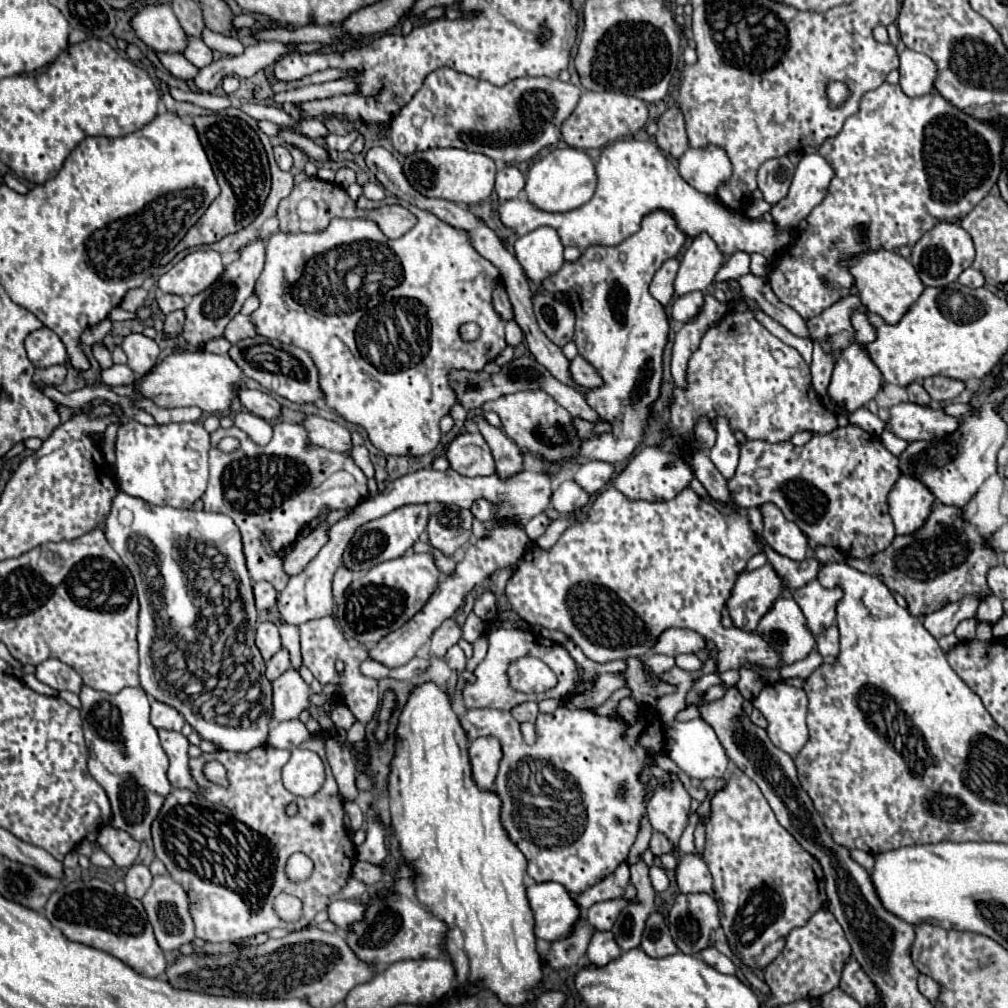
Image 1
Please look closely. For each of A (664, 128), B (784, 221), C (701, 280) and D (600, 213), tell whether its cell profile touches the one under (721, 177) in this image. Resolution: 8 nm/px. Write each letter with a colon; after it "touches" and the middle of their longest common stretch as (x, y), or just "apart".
A: touches (682, 154)
B: apart
C: apart
D: touches (690, 184)

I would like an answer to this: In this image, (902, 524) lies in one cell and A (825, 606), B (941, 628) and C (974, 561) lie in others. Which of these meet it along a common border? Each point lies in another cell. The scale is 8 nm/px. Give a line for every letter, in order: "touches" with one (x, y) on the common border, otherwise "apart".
A: apart
B: apart
C: touches (921, 525)

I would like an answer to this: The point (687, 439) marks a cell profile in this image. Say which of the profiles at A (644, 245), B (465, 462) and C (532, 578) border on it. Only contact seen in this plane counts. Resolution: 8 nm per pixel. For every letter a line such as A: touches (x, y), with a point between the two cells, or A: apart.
A: touches (635, 451)
B: apart
C: touches (645, 499)

